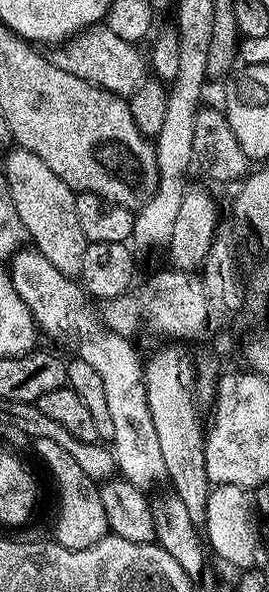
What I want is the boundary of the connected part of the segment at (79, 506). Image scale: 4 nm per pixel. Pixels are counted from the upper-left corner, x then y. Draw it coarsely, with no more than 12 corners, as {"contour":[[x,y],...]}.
{"contour":[[54,439],[32,445],[56,483],[56,544],[110,533],[97,482]]}

